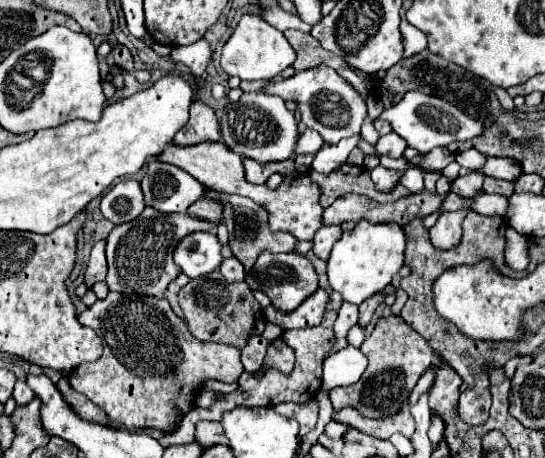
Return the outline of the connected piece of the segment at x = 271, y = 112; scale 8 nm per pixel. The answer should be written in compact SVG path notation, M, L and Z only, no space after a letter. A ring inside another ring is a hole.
M263 91L243 93L237 103L231 103L223 109L219 119L219 129L223 143L237 155L255 159L259 163L287 161L295 157L295 145L299 139L299 125L295 115L285 107L283 99L277 95L267 95Z

